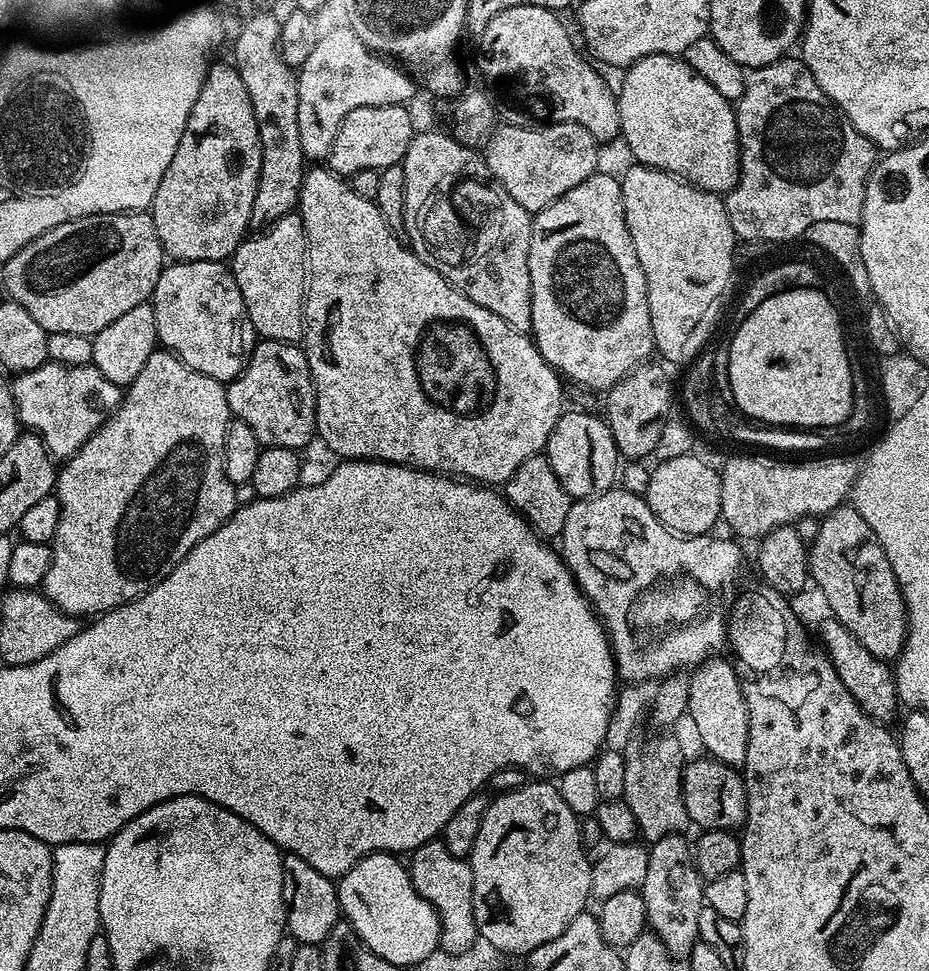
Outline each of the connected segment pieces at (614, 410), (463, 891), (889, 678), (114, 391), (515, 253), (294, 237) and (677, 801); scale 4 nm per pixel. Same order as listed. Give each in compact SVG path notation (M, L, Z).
M652 363L639 364L606 392L608 405L605 406L603 415L612 431L616 449L628 462L640 462L645 459L643 456L653 455L662 434L665 417L672 412L672 384L664 373L665 365Z
M437 838L418 846L407 861L408 876L414 890L432 903L440 919L440 948L446 952L467 951L478 937L474 918L474 874L465 857L450 854L443 839Z
M835 618L827 619L820 624L820 638L824 642L823 649L828 659L832 661L838 678L842 678L842 686L850 690L854 702L858 702L860 709L871 720L888 722L895 714L896 708L898 709L895 671L885 661L874 658L874 654L870 654L870 650L866 650L866 646L862 646L862 642L858 642L858 638L854 638L854 634L850 634L850 630L842 626L842 622Z
M51 362L38 366L30 372L19 373L11 381L12 401L16 404L16 414L21 425L29 433L35 434L44 441L44 445L57 461L63 462L78 451L95 432L104 425L122 399L121 385L110 382L104 374L92 364L66 366Z
M484 171L484 174L462 174L454 184L450 184L452 178L454 178L452 174L444 174L444 176L438 174L438 180L434 184L432 182L426 184L426 188L436 188L436 190L432 190L432 192L406 192L404 221L406 222L406 234L408 235L407 243L410 245L412 253L422 262L426 262L426 266L438 270L438 274L442 274L442 278L446 278L457 292L466 294L466 298L470 298L470 302L474 302L478 306L490 310L490 314L498 314L498 318L502 318L502 322L506 322L514 330L525 334L531 333L532 287L530 286L530 238L532 237L533 217L522 206L518 206L518 202L514 202L514 198L510 198L510 194L506 194L506 190L491 174L486 174L486 171Z
M299 211L286 214L263 234L254 236L245 238L230 257L230 271L238 282L246 314L257 337L264 340L281 340L284 344L299 341L304 334L308 263L308 243Z
M660 734L660 737L646 743L641 750L630 748L625 751L627 764L622 799L630 806L639 833L645 835L650 842L679 835L690 824L681 782L686 755L679 740L668 735L672 734Z

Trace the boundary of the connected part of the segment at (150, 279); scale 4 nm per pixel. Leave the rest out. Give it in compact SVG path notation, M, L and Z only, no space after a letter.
M143 211L105 216L99 222L63 224L26 245L2 266L2 272L7 299L22 306L22 310L26 310L26 314L30 314L45 332L82 334L91 338L106 330L110 322L122 318L122 314L134 310L134 306L149 303L165 266L166 257L158 230L151 215Z

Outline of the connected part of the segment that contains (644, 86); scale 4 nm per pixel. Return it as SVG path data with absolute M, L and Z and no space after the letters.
M647 56L631 65L623 76L620 88L618 84L620 136L633 151L635 163L678 176L703 192L729 192L740 180L740 139L733 101L722 98L680 56Z

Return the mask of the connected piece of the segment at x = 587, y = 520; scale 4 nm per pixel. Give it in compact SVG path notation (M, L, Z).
M619 486L608 488L597 496L587 496L584 500L573 499L570 514L566 514L566 526L560 531L558 537L558 551L564 565L576 579L580 591L591 604L593 612L596 613L600 623L604 625L604 630L608 634L608 642L612 645L612 656L616 659L616 674L621 681L634 684L642 683L644 680L659 681L680 669L695 669L697 664L702 664L713 654L719 653L716 651L720 647L725 647L728 639L728 618L730 609L738 596L736 583L740 580L740 563L743 562L744 556L740 553L739 546L741 547L741 545L735 539L723 540L722 537L716 535L682 536L671 532L654 514L654 510L650 510L650 506L643 496L630 494Z

